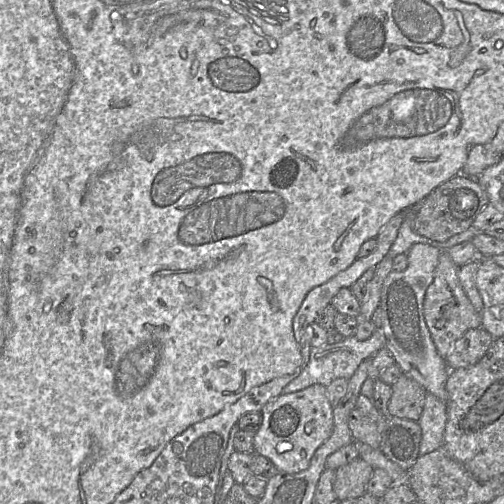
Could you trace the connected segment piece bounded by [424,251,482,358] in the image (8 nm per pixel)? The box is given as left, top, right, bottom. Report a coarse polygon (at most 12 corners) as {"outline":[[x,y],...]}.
{"outline":[[442,251],[424,297],[424,318],[446,358],[469,329],[481,327]]}

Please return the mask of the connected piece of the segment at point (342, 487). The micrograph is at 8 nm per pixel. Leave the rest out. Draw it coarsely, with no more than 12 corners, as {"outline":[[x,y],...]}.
{"outline":[[361,458],[338,468],[338,502],[363,496],[374,468]]}

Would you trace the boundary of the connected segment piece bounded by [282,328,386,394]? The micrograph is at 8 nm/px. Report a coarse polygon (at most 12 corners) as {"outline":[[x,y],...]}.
{"outline":[[382,329],[366,340],[346,337],[312,347],[283,394],[350,379],[386,347]]}

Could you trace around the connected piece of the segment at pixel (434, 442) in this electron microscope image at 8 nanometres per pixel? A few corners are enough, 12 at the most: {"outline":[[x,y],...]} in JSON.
{"outline":[[427,393],[419,455],[441,448],[446,402]]}

